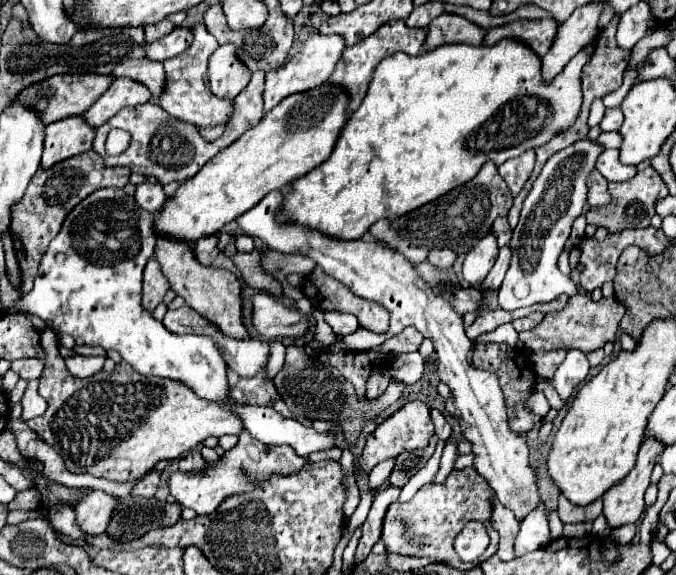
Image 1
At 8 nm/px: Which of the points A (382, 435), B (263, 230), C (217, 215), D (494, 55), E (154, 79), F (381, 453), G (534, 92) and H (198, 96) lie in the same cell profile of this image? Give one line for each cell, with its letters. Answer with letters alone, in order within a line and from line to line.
A F
B
C
D G
E
H

